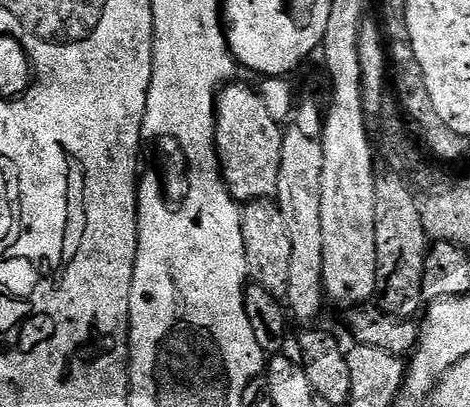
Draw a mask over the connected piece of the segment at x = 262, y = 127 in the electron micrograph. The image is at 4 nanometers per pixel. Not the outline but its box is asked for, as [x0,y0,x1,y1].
[215,80,283,204]

